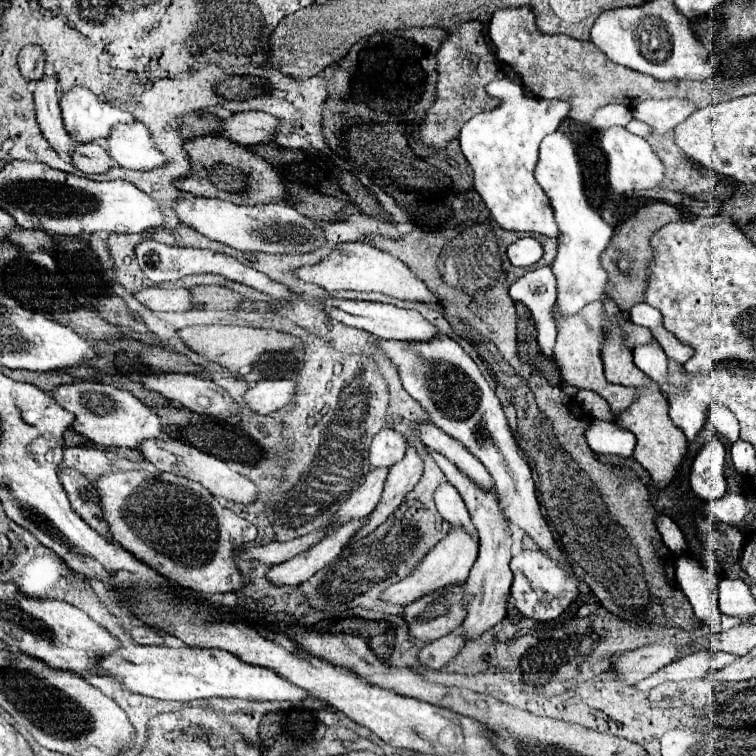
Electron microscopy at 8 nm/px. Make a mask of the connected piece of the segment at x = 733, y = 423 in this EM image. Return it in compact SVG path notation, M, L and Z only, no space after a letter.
M714 404L708 412L708 422L726 438L726 442L736 442L740 436L740 426L736 416L732 416L732 412L728 412L728 408L724 408L722 404Z

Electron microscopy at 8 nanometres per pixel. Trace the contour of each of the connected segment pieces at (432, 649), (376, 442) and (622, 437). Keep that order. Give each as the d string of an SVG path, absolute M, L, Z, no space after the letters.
M450 632L430 644L426 644L420 652L418 652L418 662L426 668L442 668L444 664L448 664L466 644L466 638L460 632Z
M382 428L370 444L370 468L390 468L404 458L406 438L392 430Z
M592 418L592 424L586 432L588 446L596 454L618 454L630 458L636 446L636 436L624 428L620 428L614 422L602 422Z

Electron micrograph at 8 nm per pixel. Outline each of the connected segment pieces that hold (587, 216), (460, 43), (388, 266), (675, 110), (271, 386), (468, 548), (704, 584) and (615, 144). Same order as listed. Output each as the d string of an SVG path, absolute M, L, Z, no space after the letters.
M554 132L542 140L540 158L536 164L536 180L550 198L560 230L558 256L552 264L552 272L558 282L556 306L562 316L572 316L580 312L586 304L594 300L604 300L606 296L608 274L600 264L600 254L612 238L612 226L606 224L586 200L576 148L568 136Z
M464 22L458 26L458 30L448 34L436 52L436 100L420 122L420 140L432 148L446 148L448 142L458 136L462 124L466 124L474 114L484 112L486 106L500 106L500 100L490 98L484 88L494 80L506 78L506 74L500 64L496 64L496 58L490 54L482 36L482 22Z
M346 242L336 244L334 250L322 258L314 266L302 266L296 270L296 276L304 282L312 282L322 286L328 292L336 290L360 290L360 292L382 292L400 300L418 300L434 304L436 296L426 288L422 280L418 280L404 262L398 258L366 244L366 242Z
M644 100L634 106L632 116L646 122L652 128L652 134L666 134L676 128L684 118L698 110L690 100Z
M262 380L250 386L244 402L252 414L272 414L294 400L296 382L290 380Z
M450 528L450 532L446 534L446 538L442 538L426 554L426 558L418 564L418 568L410 576L406 576L400 582L396 582L390 588L386 588L380 594L380 598L384 602L390 602L390 604L406 606L406 604L410 604L410 602L426 596L428 592L436 592L436 590L446 588L450 584L466 582L468 572L470 572L472 564L476 562L476 558L478 558L478 540L472 540L472 536L468 536L468 532L464 532L464 528Z
M680 556L676 566L676 580L684 590L684 594L688 596L694 614L708 626L710 632L720 634L722 614L718 610L718 600L716 600L716 588L720 578L708 568L694 562L692 558Z
M614 126L614 128L608 128L600 134L600 146L608 158L608 184L610 184L612 192L632 194L636 190L656 188L662 184L664 164L644 138L630 134L626 128Z

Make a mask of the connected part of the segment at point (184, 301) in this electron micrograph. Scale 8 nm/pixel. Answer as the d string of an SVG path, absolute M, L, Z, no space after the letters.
M146 288L140 292L132 292L132 296L146 306L148 310L154 312L186 312L192 310L192 294L186 288L176 288L176 290L166 290L166 288Z

